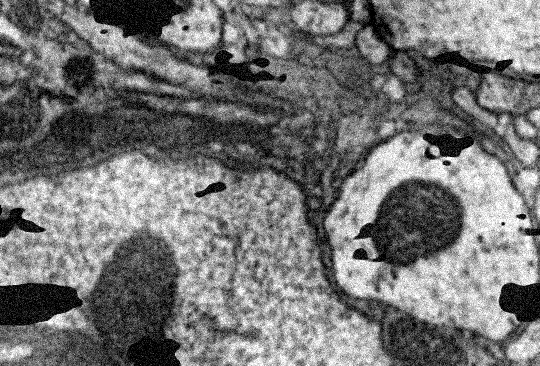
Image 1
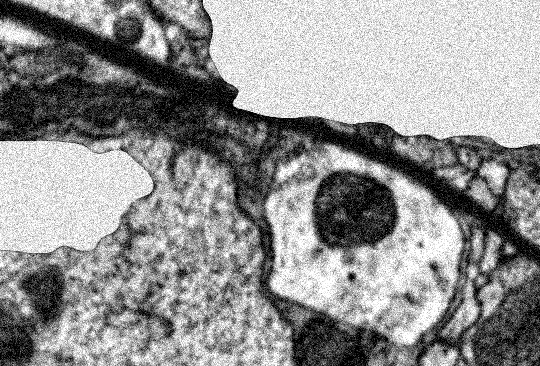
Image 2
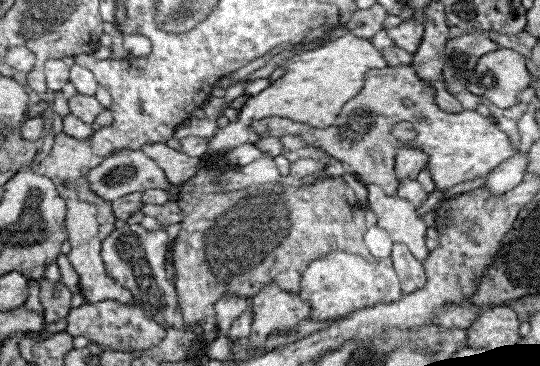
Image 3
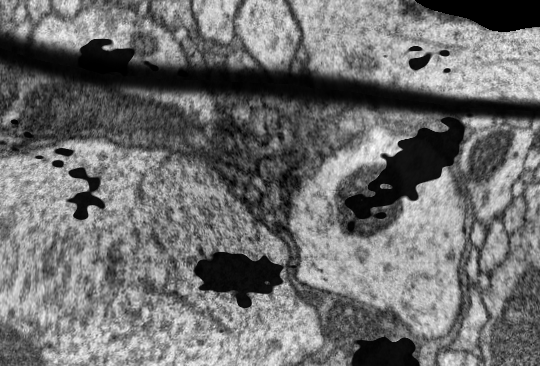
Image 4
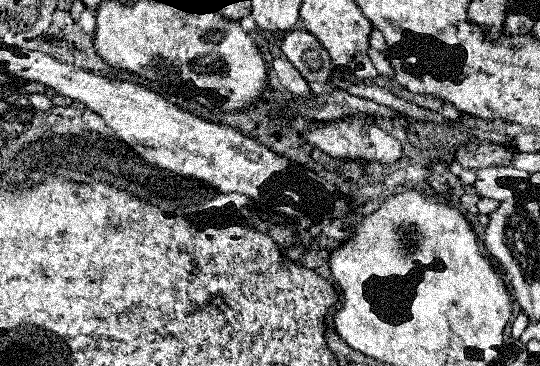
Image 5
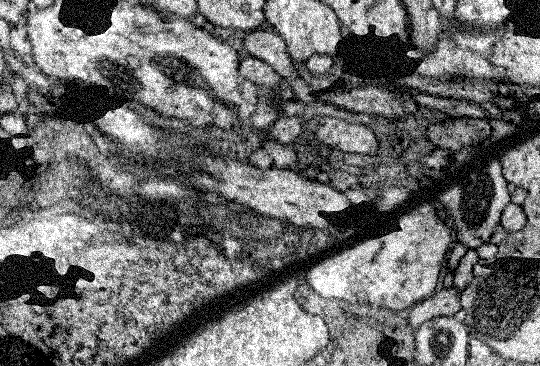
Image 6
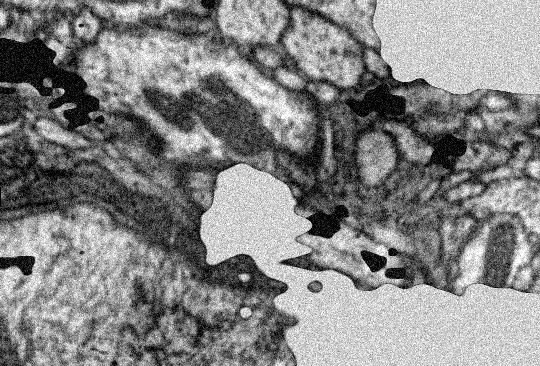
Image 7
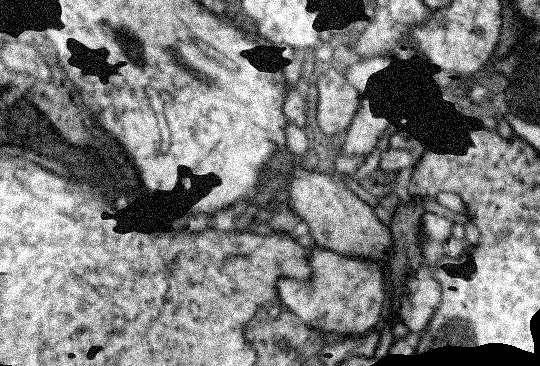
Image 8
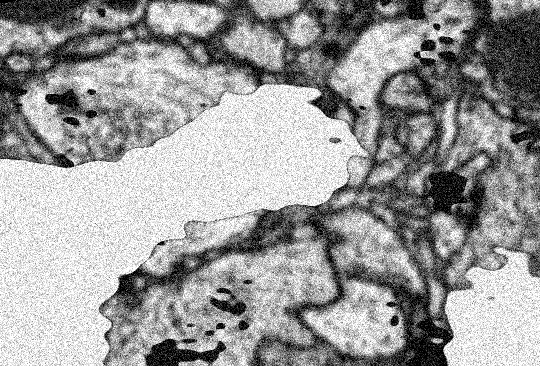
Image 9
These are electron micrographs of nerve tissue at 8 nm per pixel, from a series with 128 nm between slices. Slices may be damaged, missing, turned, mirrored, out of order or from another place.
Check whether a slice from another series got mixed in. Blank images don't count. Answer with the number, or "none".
3

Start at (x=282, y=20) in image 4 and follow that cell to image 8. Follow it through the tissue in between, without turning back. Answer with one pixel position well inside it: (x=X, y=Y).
(x=286, y=16)

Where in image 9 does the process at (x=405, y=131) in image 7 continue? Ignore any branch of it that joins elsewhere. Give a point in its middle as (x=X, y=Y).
(x=429, y=35)

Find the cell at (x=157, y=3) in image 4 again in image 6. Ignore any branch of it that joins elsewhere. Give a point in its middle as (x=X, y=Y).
(x=179, y=0)

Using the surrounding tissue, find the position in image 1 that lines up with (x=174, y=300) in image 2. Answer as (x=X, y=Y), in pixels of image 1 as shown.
(x=246, y=310)

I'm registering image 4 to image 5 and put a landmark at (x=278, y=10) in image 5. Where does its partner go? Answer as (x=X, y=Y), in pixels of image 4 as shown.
(x=216, y=26)

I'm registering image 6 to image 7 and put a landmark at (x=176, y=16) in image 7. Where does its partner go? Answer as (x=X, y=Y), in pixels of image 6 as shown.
(x=149, y=0)

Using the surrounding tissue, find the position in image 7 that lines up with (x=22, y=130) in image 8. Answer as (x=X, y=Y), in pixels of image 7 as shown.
(x=81, y=192)

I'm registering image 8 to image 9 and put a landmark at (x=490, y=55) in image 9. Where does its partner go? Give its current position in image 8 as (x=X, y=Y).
(x=494, y=73)

